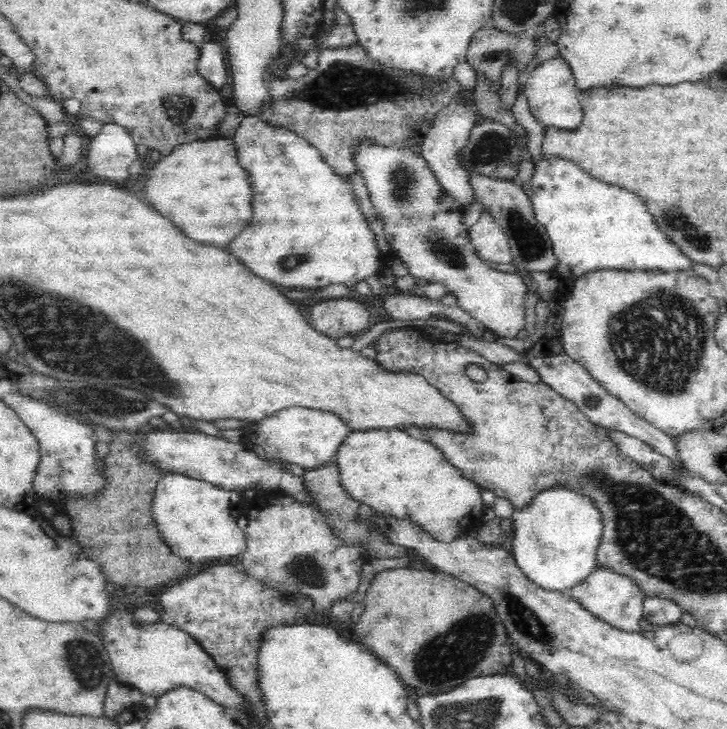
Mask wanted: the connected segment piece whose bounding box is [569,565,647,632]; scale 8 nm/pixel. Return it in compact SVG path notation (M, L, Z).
M599 566L582 583L574 586L570 591L572 597L584 608L595 614L599 620L620 628L622 631L633 632L639 630L639 621L643 618L643 602L647 597L638 587L634 579L614 572L608 566Z

